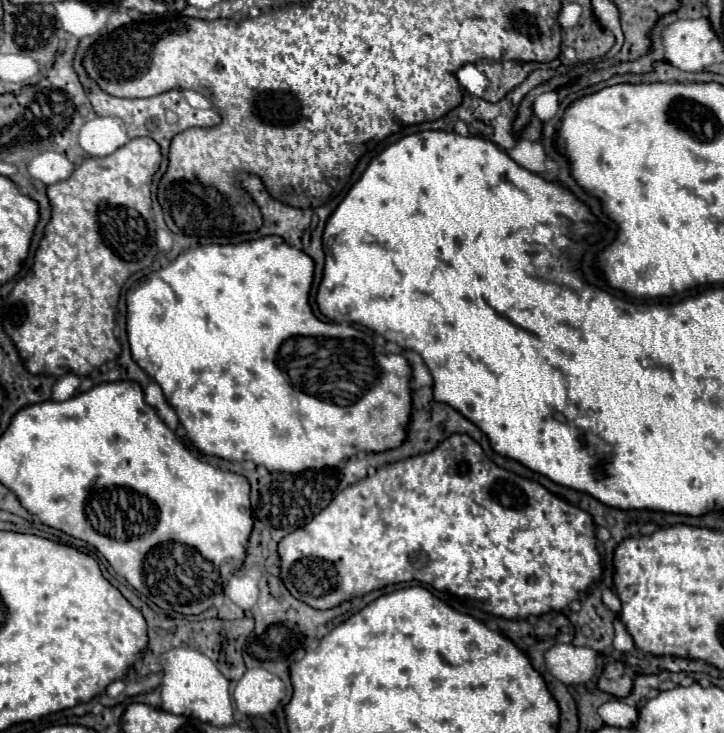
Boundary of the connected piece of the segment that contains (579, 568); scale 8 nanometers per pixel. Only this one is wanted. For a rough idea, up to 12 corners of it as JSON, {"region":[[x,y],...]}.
{"region":[[468,434],[278,542],[328,610],[400,582],[500,618],[600,580],[592,516]]}

